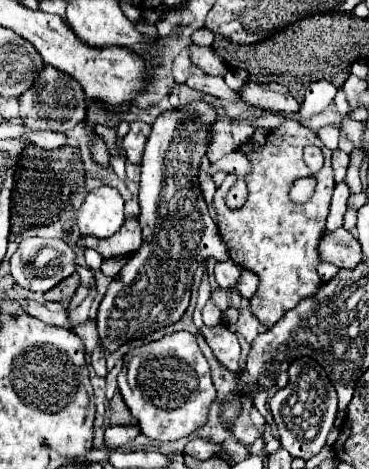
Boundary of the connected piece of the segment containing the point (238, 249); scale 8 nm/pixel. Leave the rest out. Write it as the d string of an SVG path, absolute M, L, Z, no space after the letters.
M278 129L268 135L262 147L252 147L250 143L242 145L242 151L248 153L252 159L252 173L246 177L246 203L240 209L228 209L224 203L230 187L236 183L236 175L228 175L214 195L214 207L218 211L218 231L228 247L230 259L236 265L256 273L260 279L258 291L248 299L248 309L266 327L274 327L284 311L296 307L302 299L314 297L314 293L322 285L322 279L316 271L320 265L318 241L324 233L330 197L336 183L334 171L330 169L332 151L320 145L326 163L316 175L318 185L314 197L306 205L294 205L288 199L290 183L298 177L308 175L308 165L302 159L302 149L306 145L320 145L320 139L314 135L314 131L298 131L294 135Z

